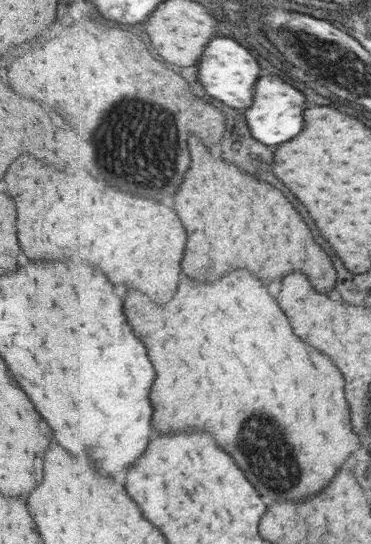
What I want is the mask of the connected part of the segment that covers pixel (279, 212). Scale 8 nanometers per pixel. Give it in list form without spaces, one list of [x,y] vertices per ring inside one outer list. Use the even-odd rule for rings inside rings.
[[[198,133],[192,137],[192,175],[188,175],[176,201],[190,229],[184,271],[190,277],[196,277],[196,281],[218,281],[234,269],[252,269],[264,281],[284,279],[294,271],[301,271],[308,275],[315,289],[322,293],[334,291],[338,281],[334,261],[328,251],[316,243],[312,227],[308,227],[304,215],[294,207],[284,191],[246,175],[236,165],[230,167],[226,159],[216,159],[208,149],[208,141],[204,141]],[[192,219],[198,219],[198,225],[192,227]]]

